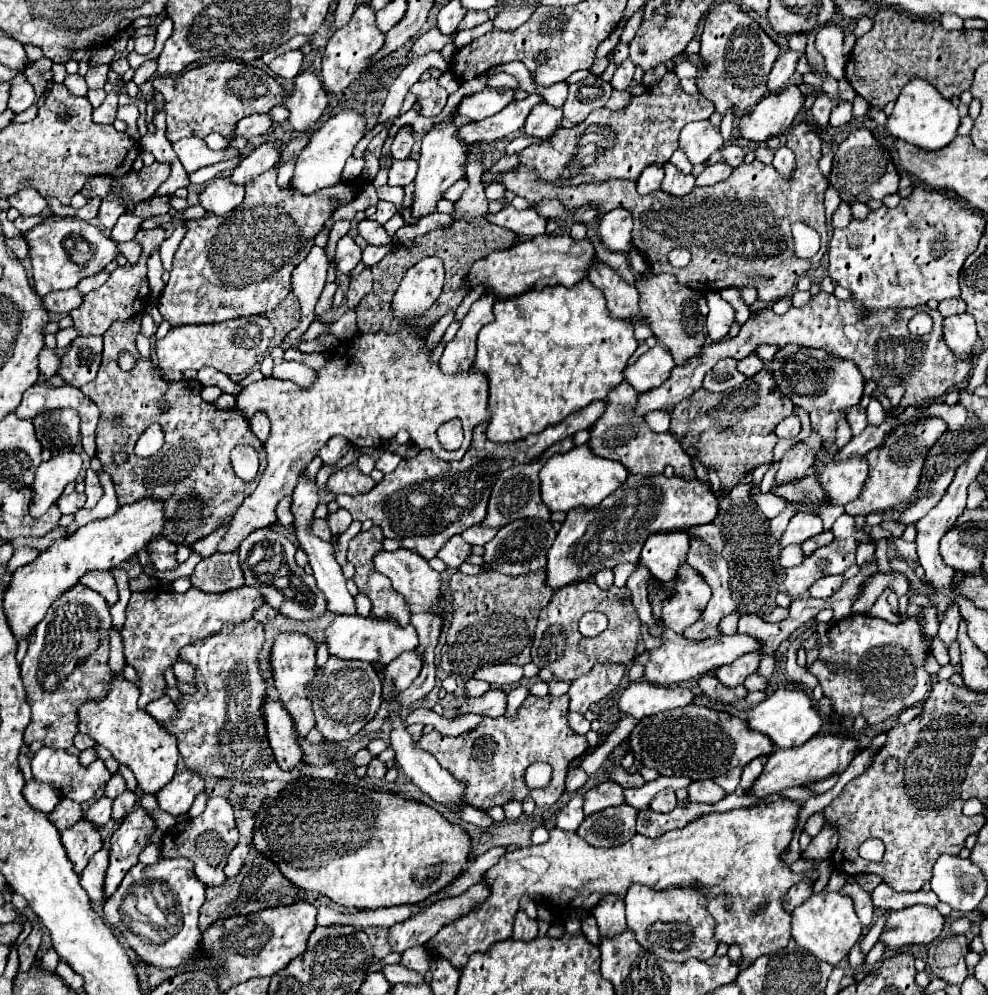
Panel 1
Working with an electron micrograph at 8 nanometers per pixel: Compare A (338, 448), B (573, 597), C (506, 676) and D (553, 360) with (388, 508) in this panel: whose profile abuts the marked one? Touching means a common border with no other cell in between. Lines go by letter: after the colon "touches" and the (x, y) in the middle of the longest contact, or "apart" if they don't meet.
A: apart
B: apart
C: apart
D: touches (542, 430)

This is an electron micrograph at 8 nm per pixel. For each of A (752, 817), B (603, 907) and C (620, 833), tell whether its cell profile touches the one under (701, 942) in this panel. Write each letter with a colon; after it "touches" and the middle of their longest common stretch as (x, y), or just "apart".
A: touches (681, 888)
B: touches (624, 913)
C: apart

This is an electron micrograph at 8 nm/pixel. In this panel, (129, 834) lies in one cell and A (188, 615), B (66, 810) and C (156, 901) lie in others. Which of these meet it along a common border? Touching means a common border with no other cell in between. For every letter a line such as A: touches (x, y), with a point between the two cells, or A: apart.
A: apart
B: apart
C: touches (121, 880)

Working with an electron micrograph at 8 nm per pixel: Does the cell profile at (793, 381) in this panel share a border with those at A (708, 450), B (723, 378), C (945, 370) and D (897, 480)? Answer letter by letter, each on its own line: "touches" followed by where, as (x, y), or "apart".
A: touches (779, 388)
B: apart
C: touches (829, 354)
D: apart

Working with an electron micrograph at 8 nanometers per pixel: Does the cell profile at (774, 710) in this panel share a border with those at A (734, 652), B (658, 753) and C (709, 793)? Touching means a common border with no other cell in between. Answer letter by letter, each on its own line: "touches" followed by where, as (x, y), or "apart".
A: apart
B: touches (758, 732)
C: apart

